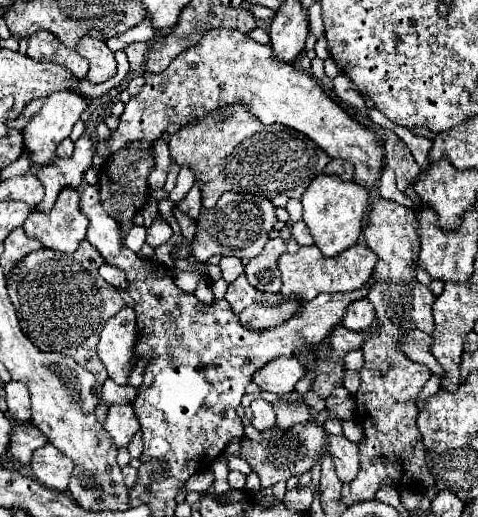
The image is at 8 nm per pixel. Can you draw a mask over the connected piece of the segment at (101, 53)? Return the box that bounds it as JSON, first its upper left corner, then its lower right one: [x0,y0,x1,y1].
[75,38,117,84]

